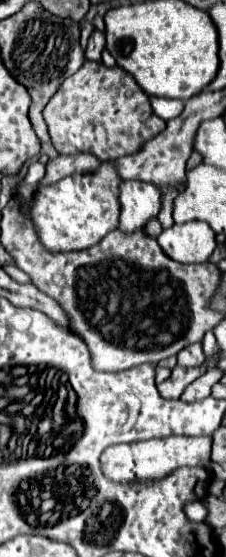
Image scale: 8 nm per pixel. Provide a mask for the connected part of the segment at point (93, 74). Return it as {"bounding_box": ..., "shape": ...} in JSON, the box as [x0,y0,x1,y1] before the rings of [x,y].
{"bounding_box":[44,60,166,160],"shape":[[[86,60],[76,74],[60,84],[44,108],[44,120],[58,154],[72,156],[88,152],[100,160],[116,160],[138,152],[166,126],[166,122],[154,114],[150,96],[140,90],[126,70],[120,66],[108,68],[94,60]]]}

